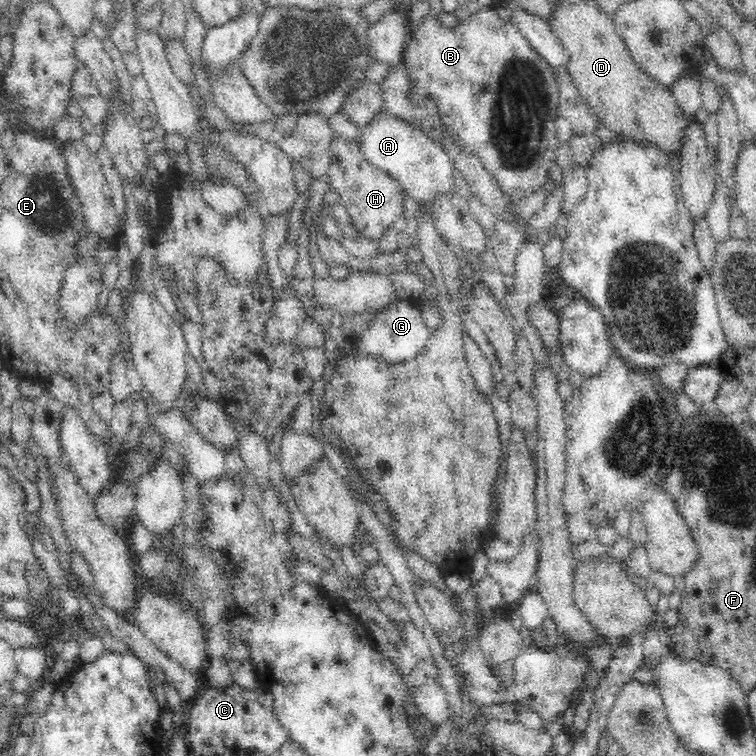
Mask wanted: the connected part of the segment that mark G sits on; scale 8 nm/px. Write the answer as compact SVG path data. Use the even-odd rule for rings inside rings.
M402 299L390 308L376 314L376 318L367 324L365 331L359 336L358 348L380 357L389 364L404 363L422 353L431 335L431 330L422 320L421 310L415 300Z

